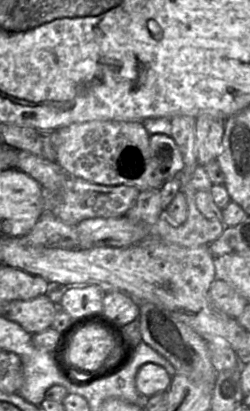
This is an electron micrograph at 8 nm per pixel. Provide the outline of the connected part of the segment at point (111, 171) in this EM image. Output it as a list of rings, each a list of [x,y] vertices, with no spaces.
[[[92,120],[52,131],[56,163],[69,175],[106,185],[134,186],[140,192],[160,189],[167,182],[153,168],[150,134],[142,122]]]

